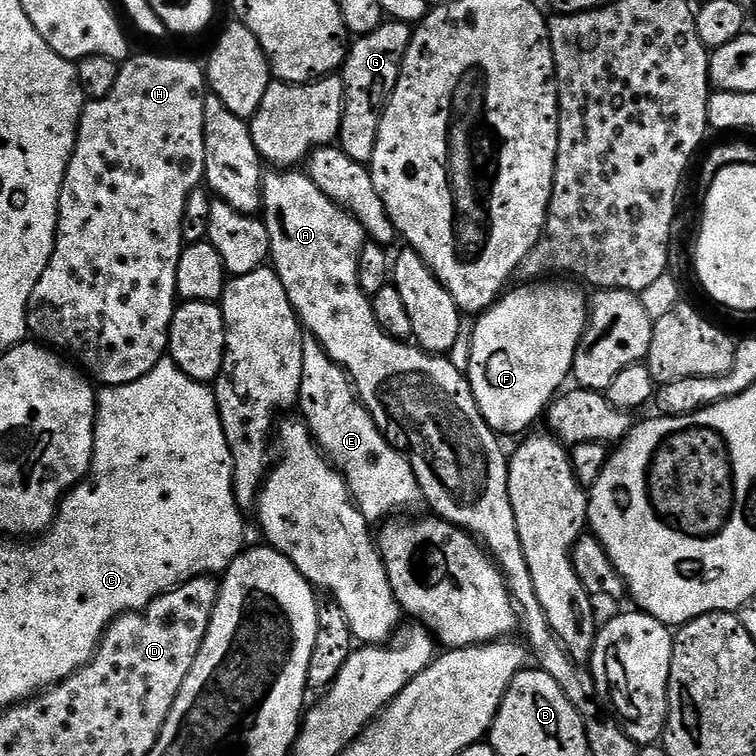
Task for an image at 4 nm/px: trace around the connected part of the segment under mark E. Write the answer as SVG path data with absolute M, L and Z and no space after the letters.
M309 335L304 337L298 412L301 412L299 415L308 425L308 431L321 453L347 482L348 493L356 501L356 508L370 522L383 522L403 513L400 512L403 508L421 503L418 478L407 455L401 449L394 448L381 434L374 418L360 403L347 372L339 368L326 354L324 347Z

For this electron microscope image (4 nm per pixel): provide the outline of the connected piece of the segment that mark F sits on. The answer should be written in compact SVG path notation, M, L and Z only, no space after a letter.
M528 282L525 288L513 287L475 321L466 375L482 418L497 434L505 432L508 436L519 437L527 433L527 428L547 413L548 405L572 376L574 354L588 328L590 304L586 296L584 300L583 294L568 284L571 283Z

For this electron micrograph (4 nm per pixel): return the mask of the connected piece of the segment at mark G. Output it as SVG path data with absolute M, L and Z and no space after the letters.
M388 20L378 30L359 37L349 47L344 60L342 79L344 82L344 113L338 137L338 146L354 162L371 165L374 146L378 142L380 115L388 105L388 97L400 76L400 67L406 50L412 41L413 25L397 20Z

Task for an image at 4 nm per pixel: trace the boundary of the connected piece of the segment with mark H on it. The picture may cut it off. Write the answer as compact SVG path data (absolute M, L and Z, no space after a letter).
M135 56L120 64L118 82L114 82L114 90L110 90L106 98L88 100L85 103L84 112L80 116L80 125L76 131L76 145L60 191L60 217L56 223L56 245L38 286L34 286L34 294L30 294L28 303L28 331L41 345L51 346L61 353L69 352L73 356L71 357L73 361L80 360L79 367L97 385L114 388L130 382L138 382L138 378L150 374L150 370L154 370L156 363L165 359L168 350L168 331L172 325L172 316L178 307L176 295L178 258L186 247L182 234L186 198L190 198L195 188L201 187L206 162L204 149L205 69L201 65L199 68L192 60L179 60L176 56Z

